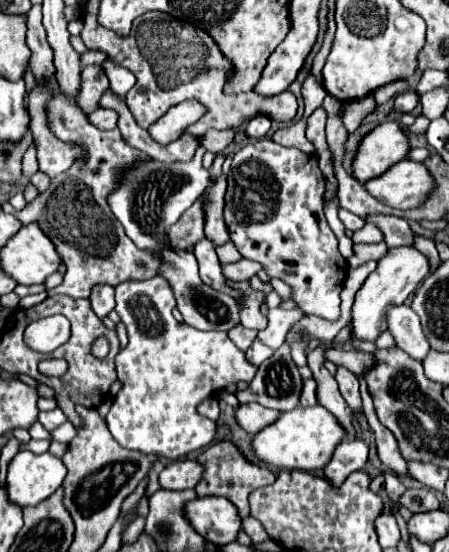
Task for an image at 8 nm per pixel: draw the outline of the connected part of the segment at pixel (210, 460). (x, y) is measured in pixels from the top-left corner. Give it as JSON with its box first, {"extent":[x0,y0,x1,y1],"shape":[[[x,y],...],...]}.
{"extent":[196,440,276,518],"shape":[[[228,440],[218,442],[214,446],[208,446],[204,452],[198,454],[196,460],[204,466],[204,476],[196,484],[198,496],[206,496],[206,494],[226,496],[238,508],[238,512],[240,512],[242,518],[246,518],[250,514],[250,508],[248,508],[248,496],[250,496],[250,492],[254,492],[260,486],[272,484],[274,478],[276,478],[268,468],[260,468],[260,466],[248,462],[244,458],[244,454],[240,452],[240,448],[234,442],[228,442]]]}

